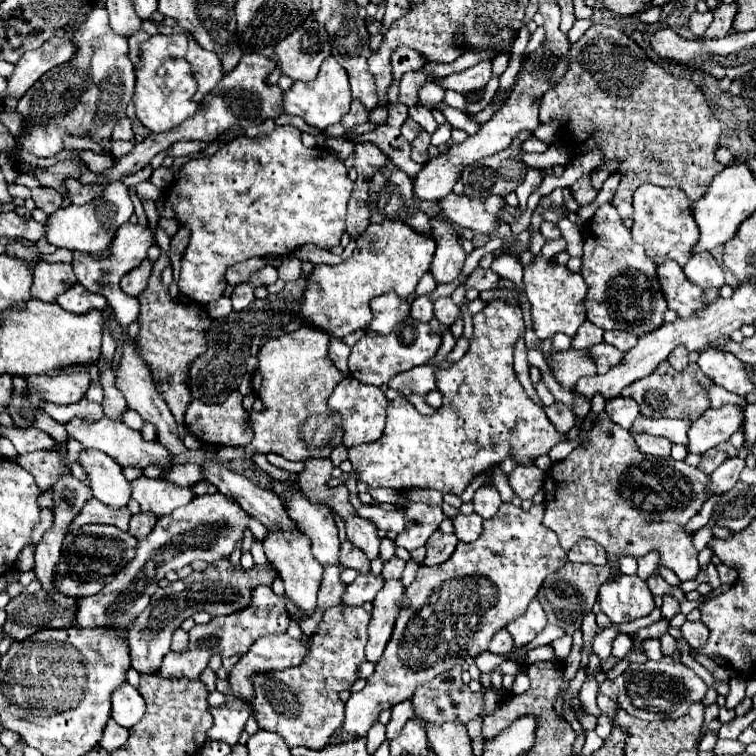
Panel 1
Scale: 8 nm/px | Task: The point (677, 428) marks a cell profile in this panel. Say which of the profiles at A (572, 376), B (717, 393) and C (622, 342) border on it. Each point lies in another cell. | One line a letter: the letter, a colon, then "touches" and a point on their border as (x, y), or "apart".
A: apart
B: apart
C: apart

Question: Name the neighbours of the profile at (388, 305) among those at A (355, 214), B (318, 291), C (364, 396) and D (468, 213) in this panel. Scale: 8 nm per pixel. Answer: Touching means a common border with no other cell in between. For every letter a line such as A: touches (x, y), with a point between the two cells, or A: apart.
A: apart
B: touches (378, 296)
C: apart
D: apart

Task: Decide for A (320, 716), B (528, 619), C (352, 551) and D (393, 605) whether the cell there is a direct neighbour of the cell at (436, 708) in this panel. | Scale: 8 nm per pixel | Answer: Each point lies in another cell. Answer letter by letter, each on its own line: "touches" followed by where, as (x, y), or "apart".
A: apart
B: apart
C: apart
D: apart

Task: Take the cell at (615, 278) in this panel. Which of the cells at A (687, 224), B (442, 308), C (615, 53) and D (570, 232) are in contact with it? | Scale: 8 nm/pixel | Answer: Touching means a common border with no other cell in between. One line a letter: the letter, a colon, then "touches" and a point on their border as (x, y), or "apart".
A: touches (642, 247)
B: apart
C: touches (616, 209)
D: touches (583, 242)

